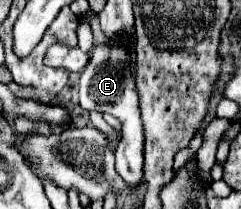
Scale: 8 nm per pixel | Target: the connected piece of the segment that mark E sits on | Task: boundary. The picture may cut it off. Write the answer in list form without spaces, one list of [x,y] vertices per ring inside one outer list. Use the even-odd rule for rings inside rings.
[[[124,41],[116,43],[104,43],[94,47],[92,57],[88,65],[82,71],[80,77],[80,107],[86,111],[100,111],[100,113],[112,113],[122,121],[122,139],[116,147],[116,171],[124,177],[124,181],[132,187],[136,187],[144,173],[144,157],[142,157],[142,145],[144,145],[144,131],[140,121],[140,109],[138,109],[138,93],[134,87],[134,65],[130,63],[128,51],[124,47]]]

